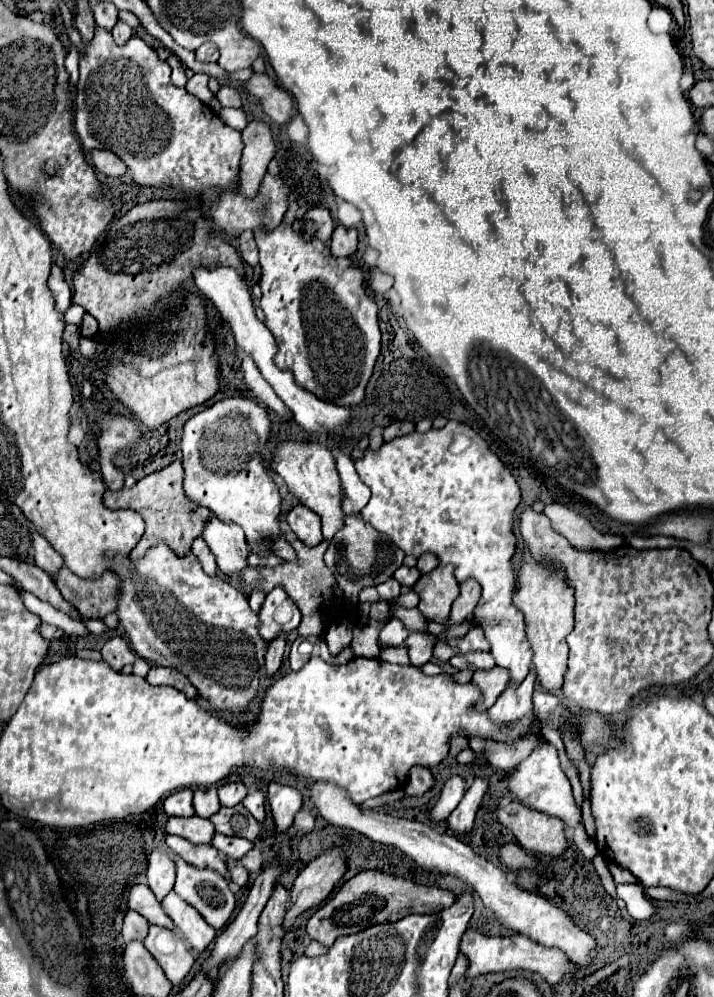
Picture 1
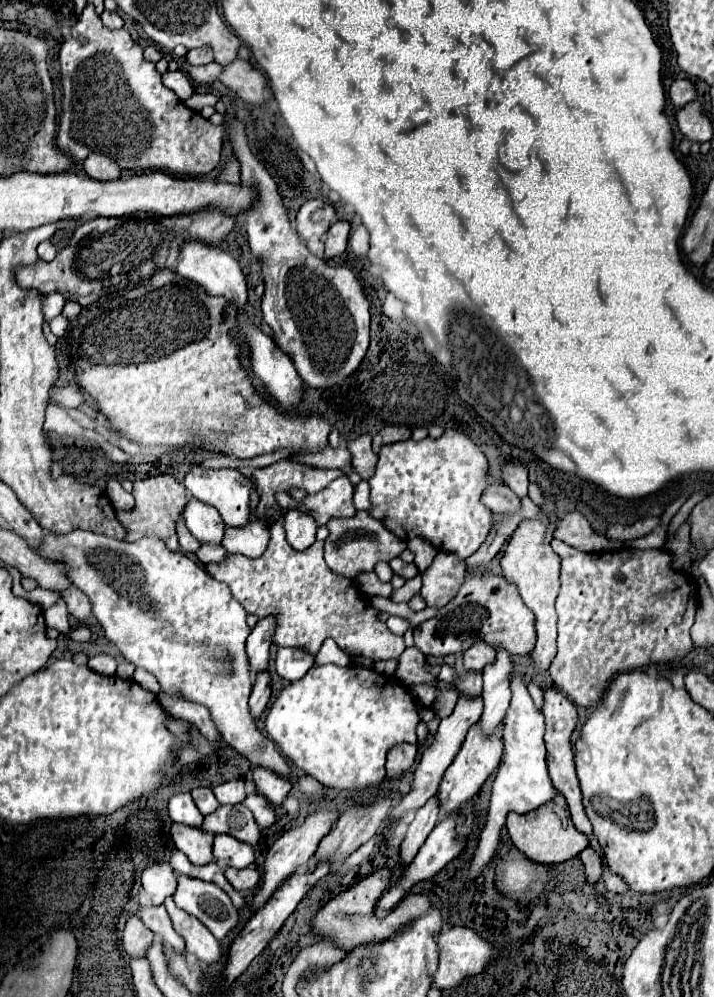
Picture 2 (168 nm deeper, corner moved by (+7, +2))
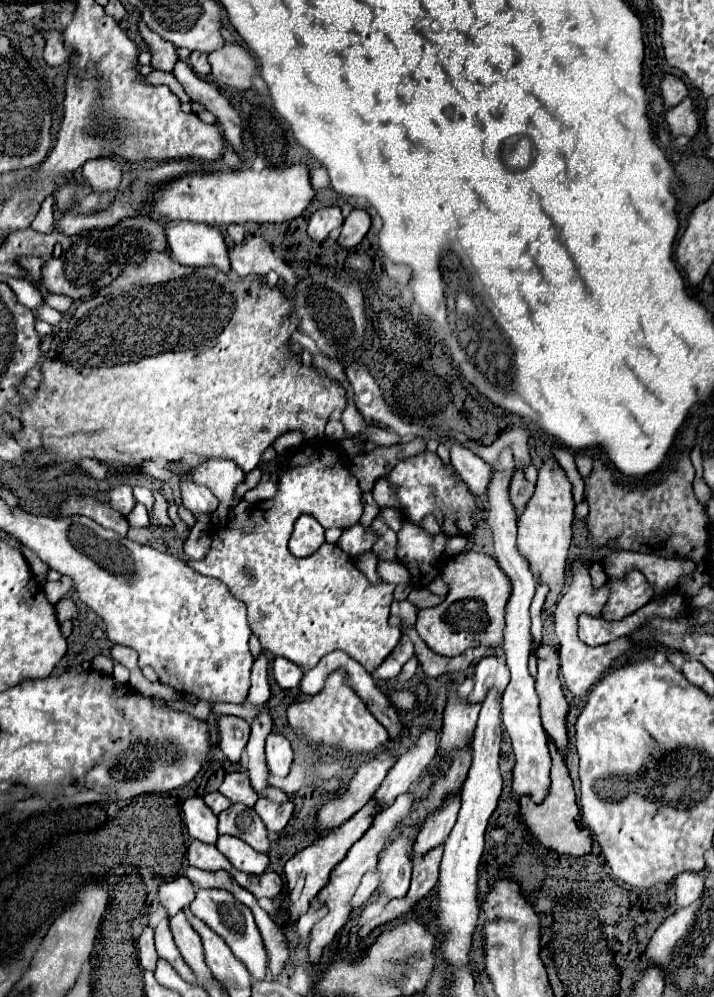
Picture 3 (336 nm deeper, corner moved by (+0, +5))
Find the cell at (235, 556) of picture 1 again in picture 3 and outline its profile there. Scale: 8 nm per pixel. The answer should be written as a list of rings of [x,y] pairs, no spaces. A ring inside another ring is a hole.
[[[194,482],[182,484],[182,502],[192,514],[212,514],[218,508],[214,494]]]

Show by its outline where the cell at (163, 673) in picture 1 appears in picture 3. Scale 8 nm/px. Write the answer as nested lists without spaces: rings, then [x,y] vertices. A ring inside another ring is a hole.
[[[218,716],[216,718],[216,728],[218,728],[218,736],[220,736],[220,748],[226,754],[226,758],[230,762],[238,762],[240,754],[248,742],[248,734],[250,734],[250,726],[238,718],[238,716]]]

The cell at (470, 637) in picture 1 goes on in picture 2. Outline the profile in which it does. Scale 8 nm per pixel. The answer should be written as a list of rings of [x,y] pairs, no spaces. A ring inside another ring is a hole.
[[[477,641],[471,649],[467,649],[463,653],[463,665],[469,673],[483,673],[485,665],[495,661],[495,649],[491,649],[489,645],[485,645],[483,641]]]

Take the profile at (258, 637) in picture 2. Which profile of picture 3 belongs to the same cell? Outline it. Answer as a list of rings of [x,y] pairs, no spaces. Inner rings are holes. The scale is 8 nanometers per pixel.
[[[264,652],[254,660],[252,666],[252,686],[248,692],[248,702],[262,706],[270,698],[270,684],[268,684],[268,660]]]

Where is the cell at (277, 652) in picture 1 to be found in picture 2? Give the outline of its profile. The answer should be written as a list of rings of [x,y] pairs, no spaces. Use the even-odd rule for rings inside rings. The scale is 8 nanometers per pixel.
[[[259,673],[255,683],[253,683],[253,691],[251,691],[251,699],[249,699],[249,709],[253,719],[259,719],[259,715],[263,713],[263,709],[267,707],[267,701],[271,697],[271,683],[269,683],[269,673]]]

